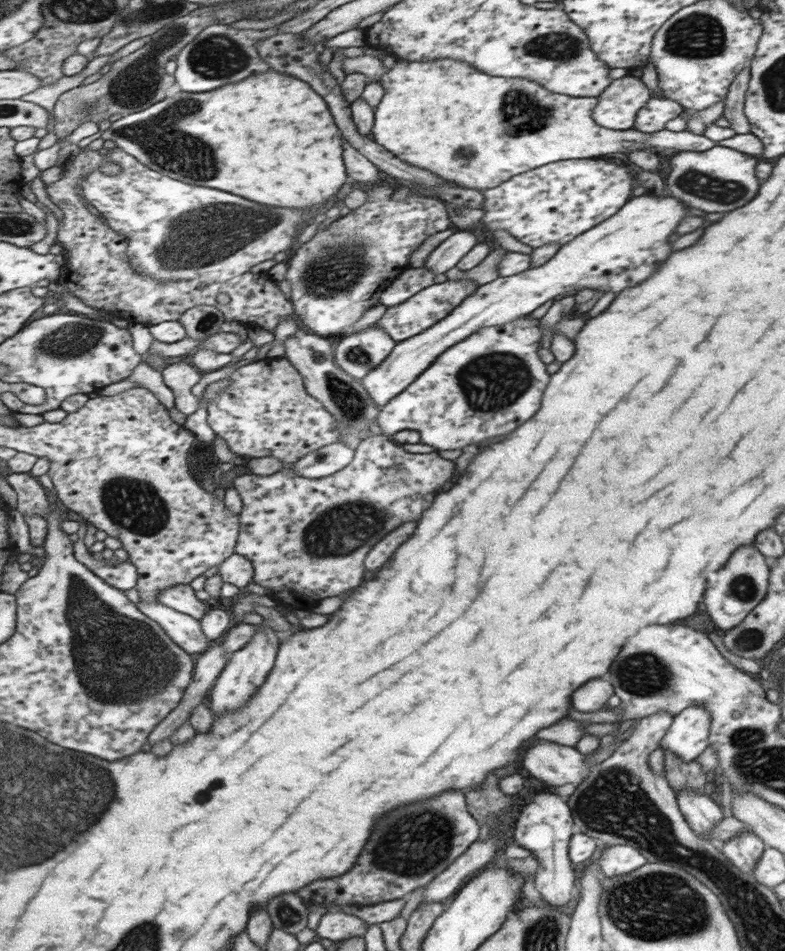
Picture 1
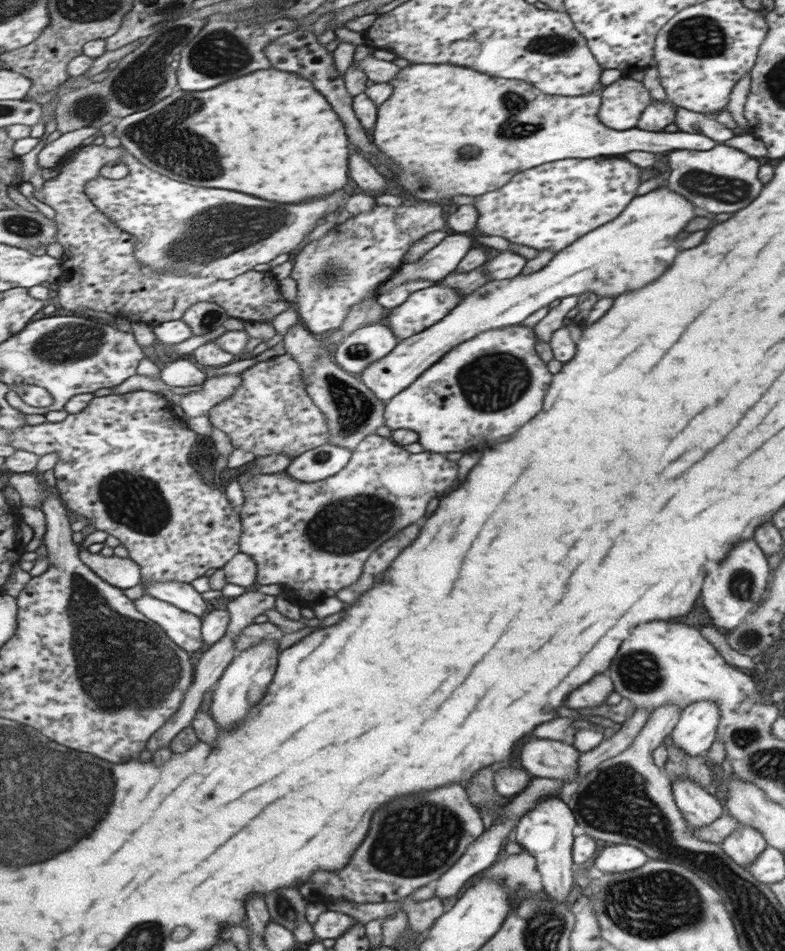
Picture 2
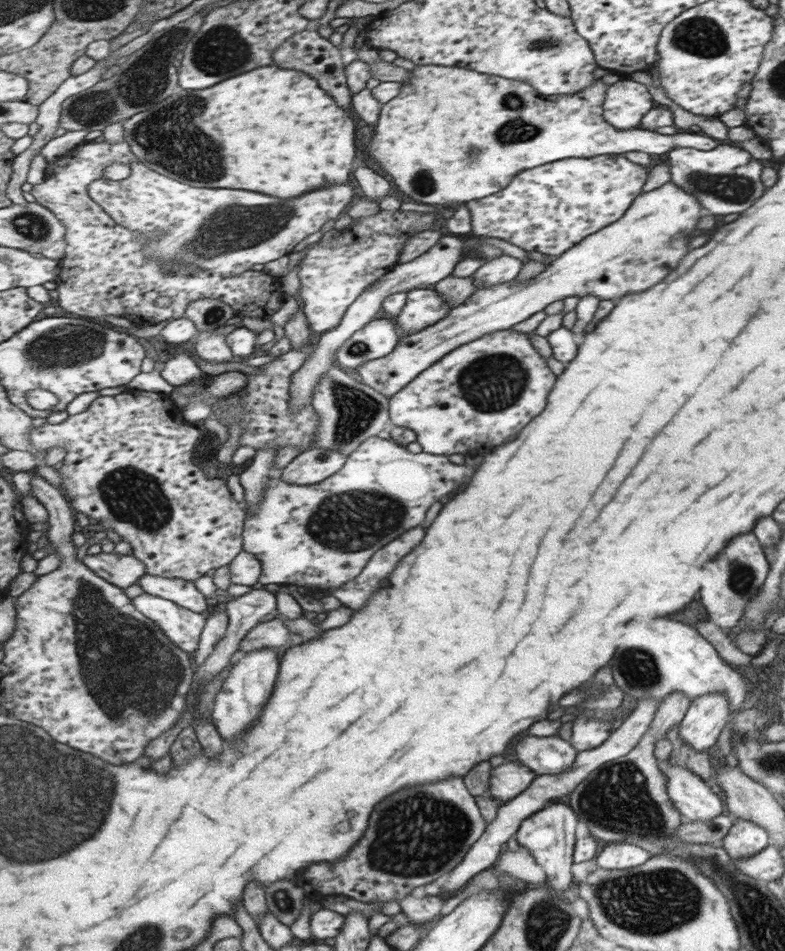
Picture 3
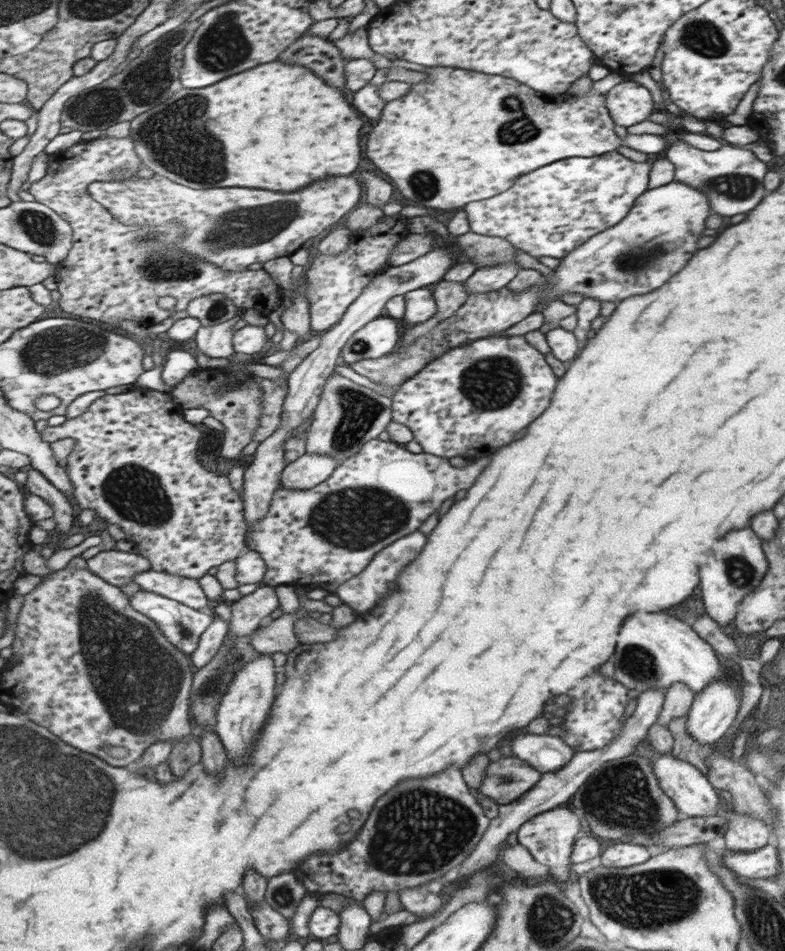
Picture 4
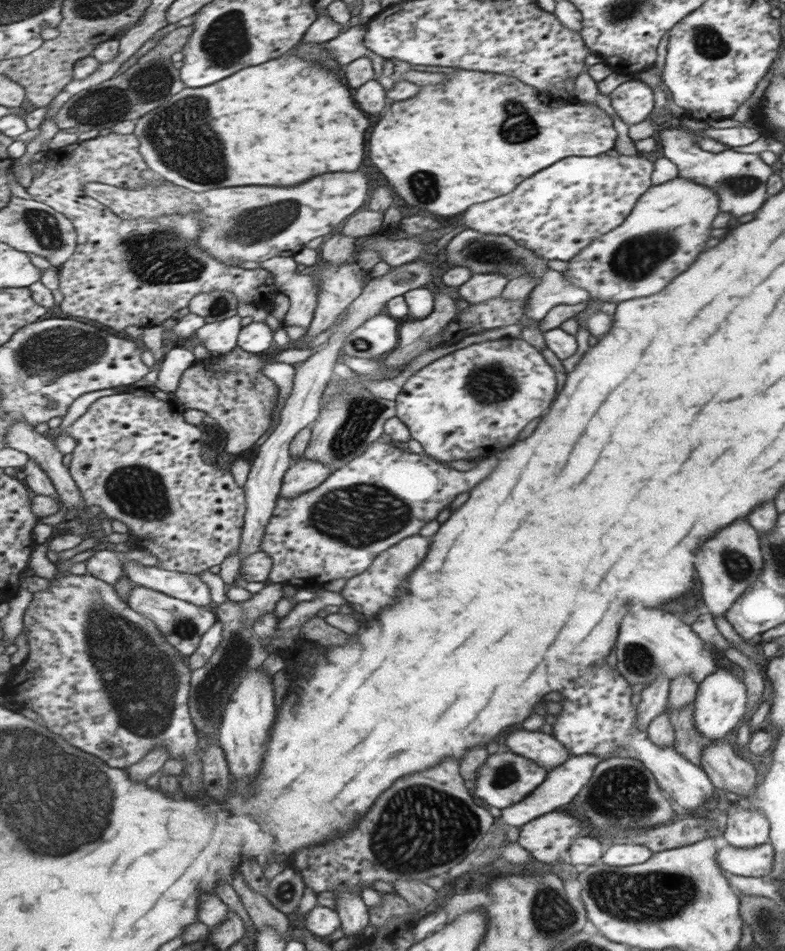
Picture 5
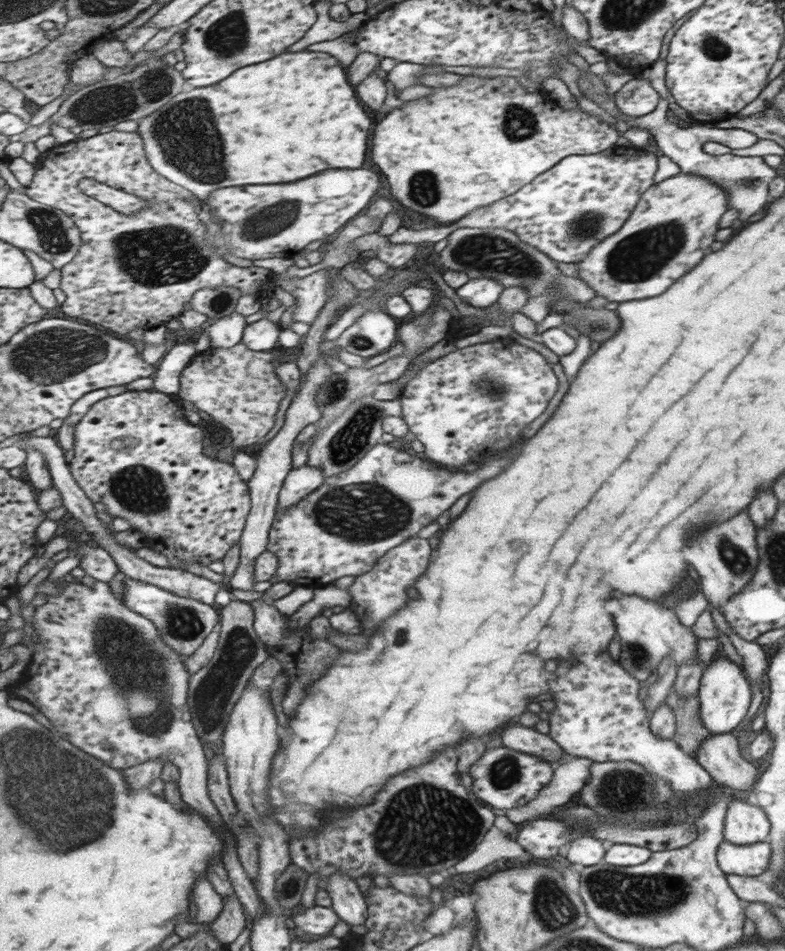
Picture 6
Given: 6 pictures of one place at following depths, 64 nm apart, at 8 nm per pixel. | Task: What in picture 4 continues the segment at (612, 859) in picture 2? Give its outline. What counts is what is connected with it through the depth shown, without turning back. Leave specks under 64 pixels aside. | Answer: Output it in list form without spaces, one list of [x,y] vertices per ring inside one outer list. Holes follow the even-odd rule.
[[[632,841],[609,846],[600,854],[600,865],[613,868],[627,868],[645,862],[651,856],[650,850]]]

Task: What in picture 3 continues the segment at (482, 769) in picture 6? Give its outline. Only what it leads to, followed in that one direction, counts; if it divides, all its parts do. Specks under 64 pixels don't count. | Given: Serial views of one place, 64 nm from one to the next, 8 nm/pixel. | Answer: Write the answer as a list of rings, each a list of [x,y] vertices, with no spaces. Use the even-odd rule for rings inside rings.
[[[505,762],[497,768],[491,768],[489,774],[488,794],[503,802],[512,800],[536,778],[536,774],[528,766],[521,766],[519,762]]]

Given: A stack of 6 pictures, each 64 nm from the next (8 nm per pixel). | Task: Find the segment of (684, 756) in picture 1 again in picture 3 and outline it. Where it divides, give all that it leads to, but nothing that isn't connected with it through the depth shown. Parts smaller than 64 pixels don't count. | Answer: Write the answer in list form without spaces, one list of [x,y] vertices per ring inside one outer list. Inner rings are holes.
[[[723,693],[694,698],[678,723],[678,737],[697,752],[713,746],[727,727],[731,710]]]

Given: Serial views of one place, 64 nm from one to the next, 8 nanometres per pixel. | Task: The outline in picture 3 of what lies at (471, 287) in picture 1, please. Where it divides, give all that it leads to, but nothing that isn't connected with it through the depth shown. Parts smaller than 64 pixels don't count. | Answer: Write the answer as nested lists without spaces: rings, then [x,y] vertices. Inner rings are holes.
[[[411,289],[406,292],[405,304],[400,313],[392,320],[395,320],[403,336],[407,336],[434,325],[449,312],[449,308],[435,290]]]

